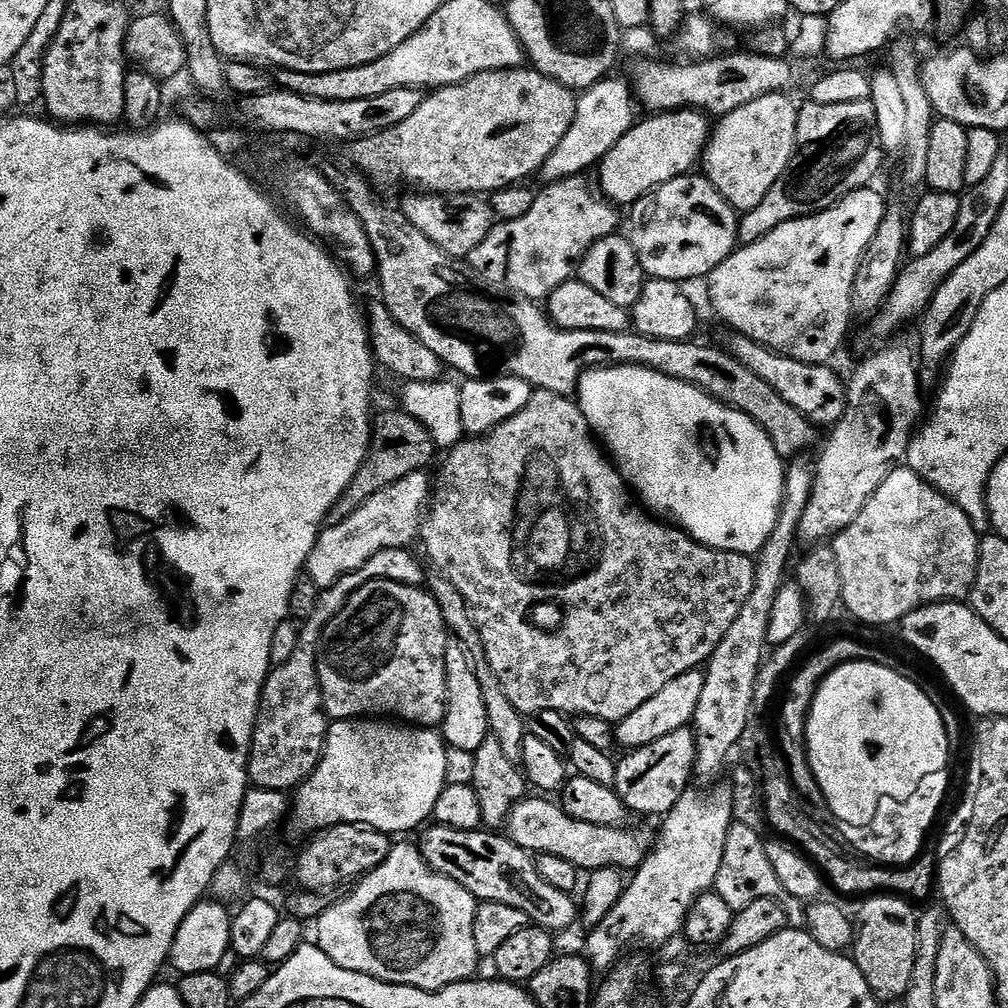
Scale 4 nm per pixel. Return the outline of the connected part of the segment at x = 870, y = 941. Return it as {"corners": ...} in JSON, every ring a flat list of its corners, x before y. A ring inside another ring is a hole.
{"corners":[[876,894,861,904,864,905,860,913,854,916,856,933,850,955,858,970,862,970,862,978,866,978,866,986,870,986,877,1001,903,1001,906,990,910,990,910,978,914,975,914,950,918,946,917,909,912,909,913,905,907,899,895,894]]}

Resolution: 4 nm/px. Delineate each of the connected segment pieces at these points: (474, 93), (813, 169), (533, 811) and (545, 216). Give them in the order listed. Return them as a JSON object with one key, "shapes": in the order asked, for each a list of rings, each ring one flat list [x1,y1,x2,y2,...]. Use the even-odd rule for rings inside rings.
{"shapes":[[[528,66,494,70,493,72,479,72,471,76,470,79,462,81,461,84,447,84,444,88,429,91,421,99,418,110,414,110,414,114,410,114,410,118,406,118,406,122,398,122,398,126,390,126,388,130,375,132,372,136,353,139,350,144,353,160,351,163,380,190,392,188,395,184,409,184,412,187,409,189,419,190,424,194,443,194,445,192,493,194,502,188,519,185,521,182,527,181,527,176,541,171,546,158,550,158,550,154,554,154,558,142,562,142,562,138,566,138,566,130,570,130,570,122,574,122,577,99,577,93,573,89,554,82,548,76,544,76]],[[863,100,858,102,846,102,838,106,822,106,805,102,799,105,796,113,796,151,792,161,788,163,788,169,783,176,774,182,770,194,754,206,754,210,743,213,739,217,736,226,736,238,741,245,758,242,770,230,782,226,791,220,800,220,803,216,812,216,815,212,826,210,834,206,844,196,856,192,859,188,869,187,873,183,872,175,880,164,881,149,874,139,873,114,867,103]],[[525,798,514,806,514,810,508,816,506,835,519,848,524,848,536,856,554,854,554,858,562,858,577,870,591,874,599,868,635,870,652,850,653,833,639,832,636,828,628,828,629,826,599,828,590,822,578,822,569,816,559,803,551,804,548,801,551,799,532,799]],[[587,175,570,176,565,180,554,180,545,183,544,189,537,191,533,206,520,218,501,220,493,223,490,234,482,238,478,246,466,257,466,263,481,281,489,280,492,284,505,284,509,293,524,296,537,302,547,301,548,296,562,282,573,279,580,258,594,242,613,235,616,228,616,212,612,201,605,200,603,195,588,181]]]}

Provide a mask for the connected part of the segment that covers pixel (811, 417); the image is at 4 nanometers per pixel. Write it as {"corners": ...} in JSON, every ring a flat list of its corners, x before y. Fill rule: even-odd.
{"corners":[[732,332,729,337,726,350,730,355,738,362,742,362,742,366,754,370,754,374,758,374,758,378,762,378,766,386,771,386,783,400,790,402,790,406,794,406,794,410,798,410,798,414,802,414,811,424,815,424,817,429,831,429,832,425,844,417,848,405,846,380,845,377,840,377,832,366,786,358,773,348,754,342,754,338,746,338,741,332]]}

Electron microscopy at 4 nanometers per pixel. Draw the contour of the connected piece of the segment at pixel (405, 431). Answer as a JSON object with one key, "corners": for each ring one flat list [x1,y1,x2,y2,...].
{"corners":[[403,410,395,411,384,412,381,416,379,413,375,417,372,425,372,441,368,444,368,456,365,457,363,466,350,482,348,489,342,494,342,498,338,498,338,502,332,508,327,518,328,524,337,524,350,518,350,514,354,514,358,506,374,498,374,494,386,490,386,486,394,486,394,482,406,478,406,474,425,471,429,467,427,464,431,462,432,455,437,455,436,443,430,438,426,426,422,426,418,418,410,418,410,414,406,414]]}

